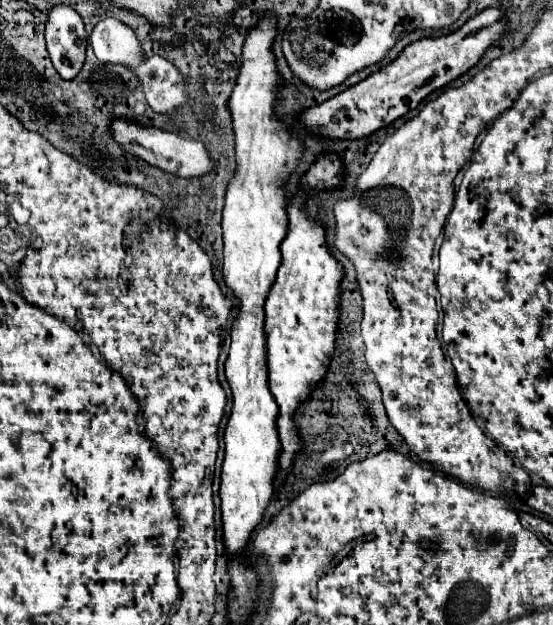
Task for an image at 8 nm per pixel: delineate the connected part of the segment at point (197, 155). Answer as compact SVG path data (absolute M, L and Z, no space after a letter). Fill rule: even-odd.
M116 119L116 123L112 123L112 133L114 133L114 139L126 151L130 151L132 155L142 157L150 165L156 165L178 177L186 177L186 179L202 177L202 175L208 175L216 167L216 163L210 159L206 145L198 139L186 139L186 137L180 137L176 133L166 133L156 127L140 127L140 125L122 121L122 119Z

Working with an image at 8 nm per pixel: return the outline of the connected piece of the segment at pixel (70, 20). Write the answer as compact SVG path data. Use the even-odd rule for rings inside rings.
M68 5L50 9L46 23L46 47L62 79L74 79L86 59L86 33L82 17Z

